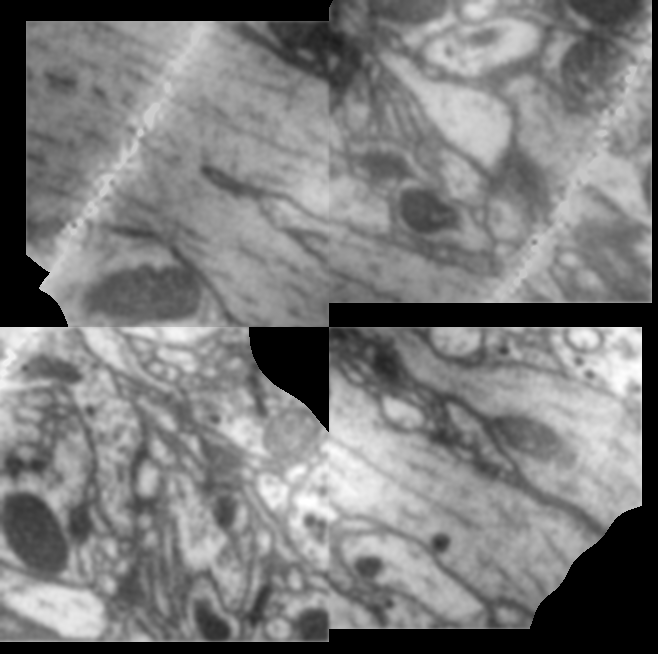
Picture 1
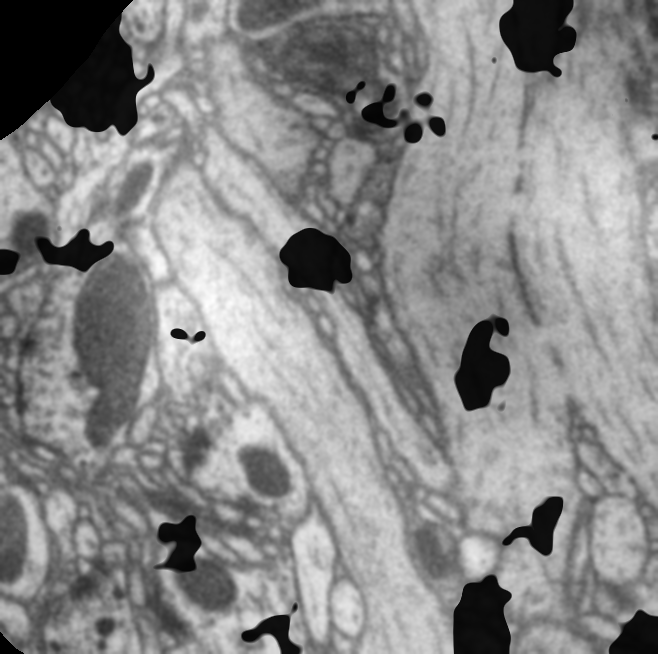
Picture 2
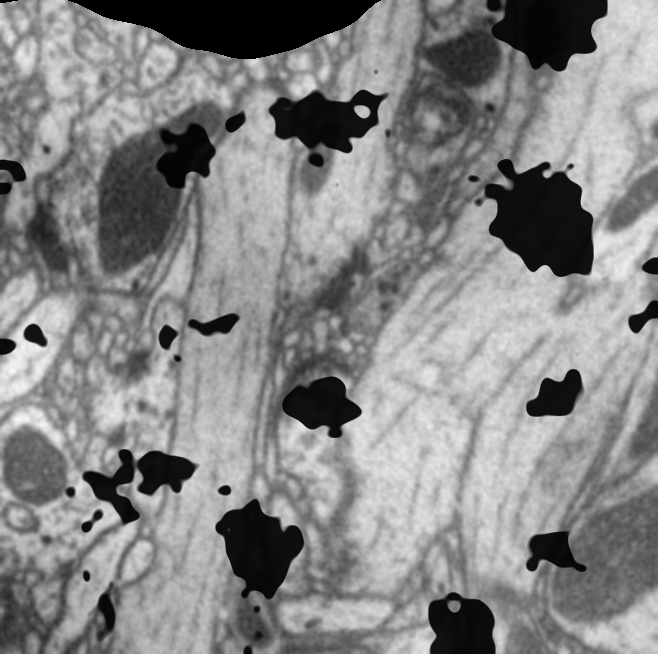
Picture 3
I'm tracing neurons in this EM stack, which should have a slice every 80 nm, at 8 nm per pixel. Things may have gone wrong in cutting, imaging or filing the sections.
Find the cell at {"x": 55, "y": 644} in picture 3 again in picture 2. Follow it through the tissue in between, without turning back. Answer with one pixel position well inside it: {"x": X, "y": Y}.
{"x": 313, "y": 549}

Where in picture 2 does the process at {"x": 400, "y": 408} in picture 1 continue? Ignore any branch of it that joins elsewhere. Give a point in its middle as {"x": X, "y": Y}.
{"x": 477, "y": 556}

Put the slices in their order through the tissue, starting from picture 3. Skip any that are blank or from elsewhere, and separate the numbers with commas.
3, 2, 1

